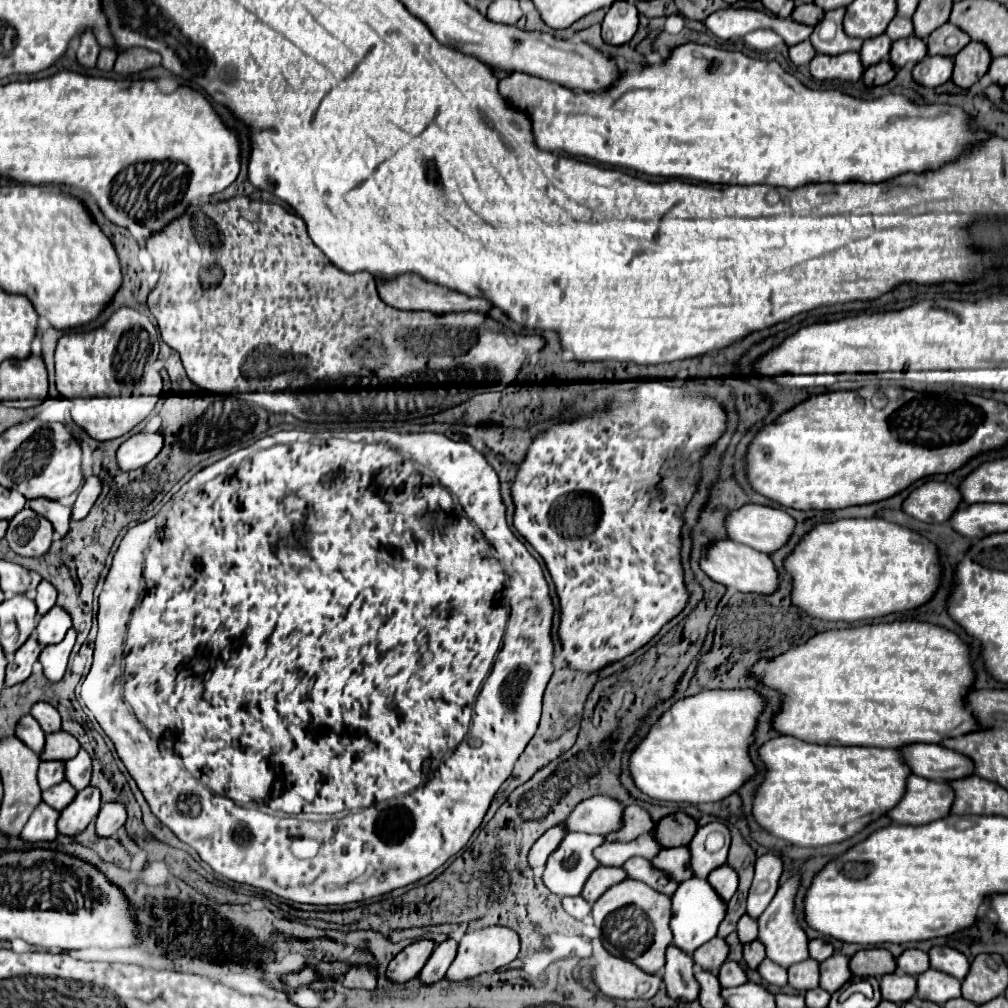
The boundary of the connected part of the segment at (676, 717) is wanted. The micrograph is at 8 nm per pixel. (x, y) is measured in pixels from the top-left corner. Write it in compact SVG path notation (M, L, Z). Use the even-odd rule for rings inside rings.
M706 690L676 700L632 750L628 766L632 782L652 800L718 802L736 792L754 772L748 758L750 734L764 700L756 690Z

